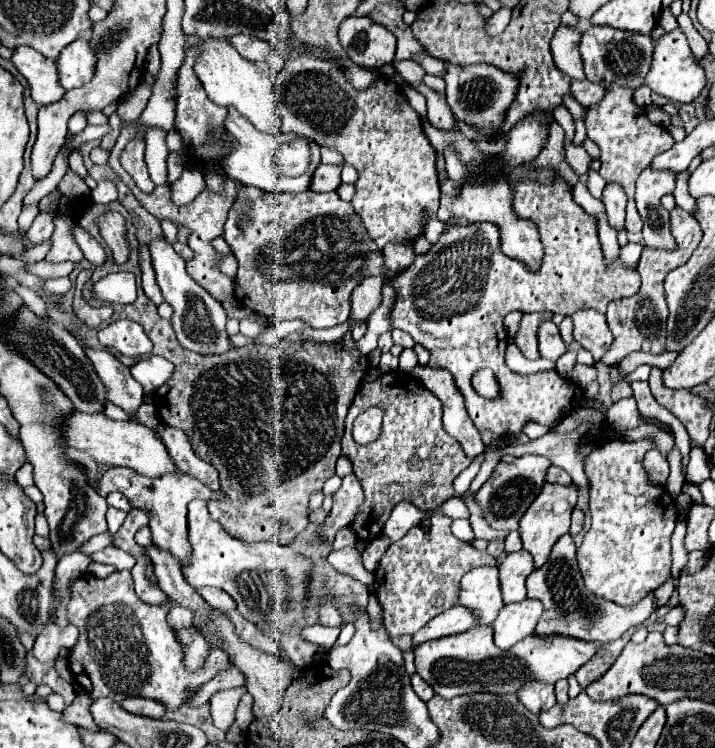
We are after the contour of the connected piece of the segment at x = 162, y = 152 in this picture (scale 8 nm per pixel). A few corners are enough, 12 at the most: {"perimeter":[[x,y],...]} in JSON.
{"perimeter":[[166,130],[146,132],[146,164],[156,186],[166,186]]}

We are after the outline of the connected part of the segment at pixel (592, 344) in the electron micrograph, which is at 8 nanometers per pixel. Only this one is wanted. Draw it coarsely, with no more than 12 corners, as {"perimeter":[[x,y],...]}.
{"perimeter":[[596,310],[572,314],[574,340],[598,362],[612,344],[606,316]]}

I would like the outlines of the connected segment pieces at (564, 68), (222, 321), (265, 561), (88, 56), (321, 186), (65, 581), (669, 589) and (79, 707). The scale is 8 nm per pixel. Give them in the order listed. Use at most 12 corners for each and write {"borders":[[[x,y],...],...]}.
{"borders":[[[560,26],[552,38],[554,64],[572,80],[586,78],[580,30]],[[166,240],[150,246],[180,346],[202,356],[234,346],[226,310],[190,278]],[[188,504],[192,588],[226,590],[268,624],[306,618],[314,562],[242,542]],[[88,38],[58,56],[60,84],[70,90],[94,76]],[[320,164],[310,190],[332,192],[340,186],[340,164]],[[68,554],[58,560],[58,624],[68,624],[70,586],[88,572],[90,554]],[[669,578],[655,590],[656,608],[668,604],[674,591],[674,579]],[[84,690],[76,702],[64,708],[62,718],[96,732],[88,710],[90,696]]]}

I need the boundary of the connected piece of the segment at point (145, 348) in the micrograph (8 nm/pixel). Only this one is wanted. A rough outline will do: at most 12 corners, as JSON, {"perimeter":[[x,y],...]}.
{"perimeter":[[114,320],[98,330],[104,348],[124,356],[152,352],[140,324]]}

